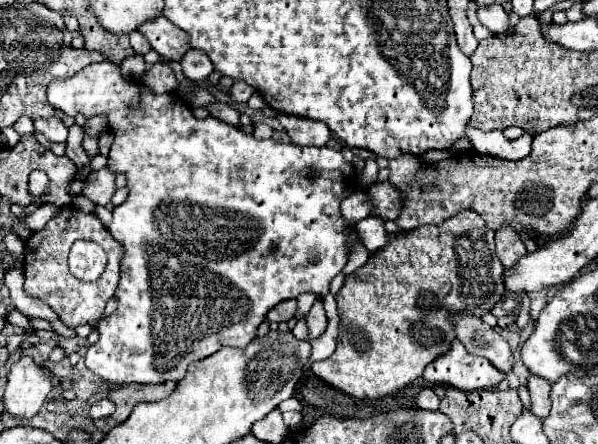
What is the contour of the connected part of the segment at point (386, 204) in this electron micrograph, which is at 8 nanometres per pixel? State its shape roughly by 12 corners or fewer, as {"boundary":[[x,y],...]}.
{"boundary":[[389,180],[365,192],[379,218],[397,218],[401,192]]}

